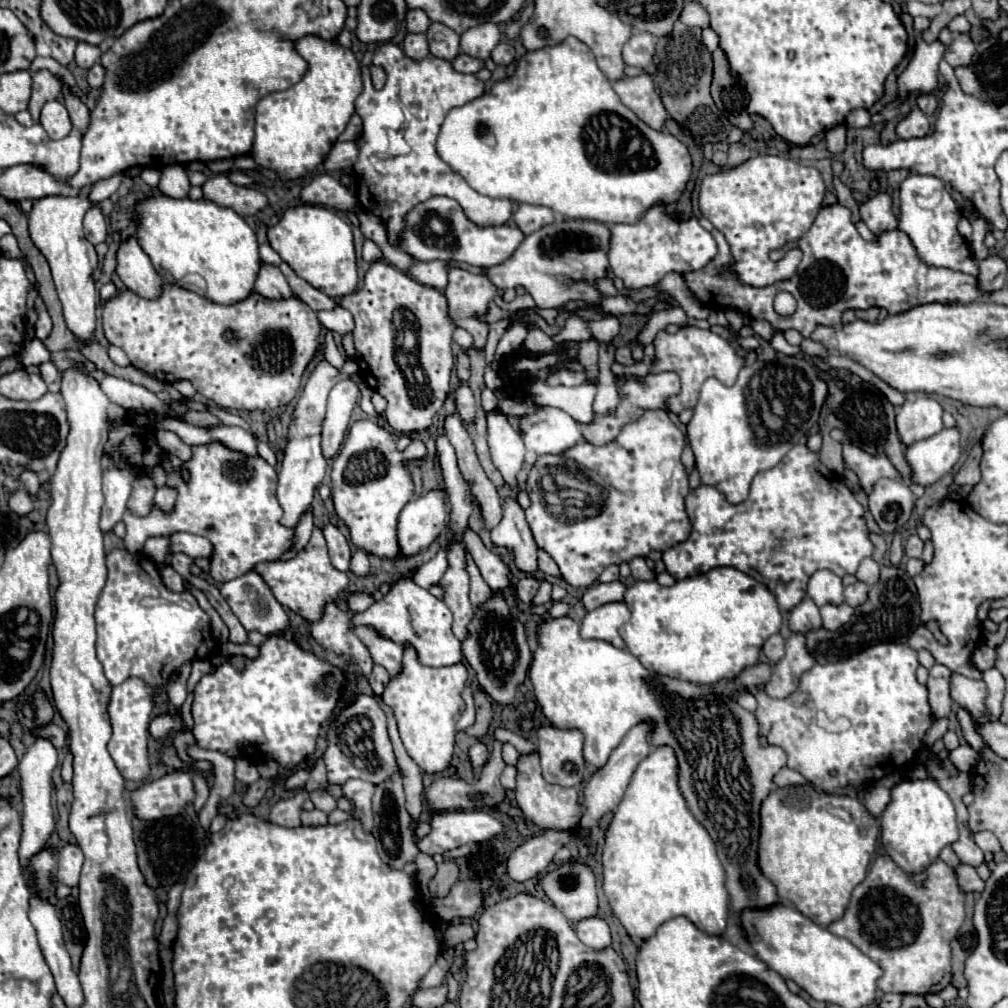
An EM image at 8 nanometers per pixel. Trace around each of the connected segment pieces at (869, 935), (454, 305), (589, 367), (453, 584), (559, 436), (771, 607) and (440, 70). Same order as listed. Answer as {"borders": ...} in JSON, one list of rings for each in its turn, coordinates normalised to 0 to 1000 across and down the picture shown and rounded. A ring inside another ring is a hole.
{"borders":[[[[870,849],[864,857],[860,871],[846,883],[844,897],[834,913],[822,917],[822,925],[844,933],[858,948],[868,952],[876,962],[876,968],[870,972],[874,984],[888,986],[928,986],[934,984],[943,974],[943,940],[941,935],[947,931],[947,925],[955,917],[955,883],[949,877],[947,863],[936,853],[928,853],[920,863],[902,867],[894,863],[884,849]]],[[[445,264],[443,274],[445,282],[441,286],[441,294],[447,302],[447,315],[469,333],[473,345],[479,345],[485,325],[469,313],[485,308],[485,300],[491,296],[491,286],[483,274],[473,274],[453,264]]],[[[590,337],[576,339],[574,359],[580,363],[580,369],[588,375],[592,375],[592,351],[594,351],[594,341]]],[[[457,540],[445,542],[445,563],[436,579],[441,585],[441,599],[449,605],[449,621],[463,621],[469,599],[465,595],[465,569],[461,565],[461,546]]],[[[503,393],[495,395],[495,405],[501,411],[519,411],[519,409],[523,411],[523,415],[519,415],[515,425],[519,429],[521,444],[531,448],[533,452],[539,452],[539,450],[559,450],[564,444],[568,444],[574,438],[578,438],[578,429],[576,429],[574,421],[564,411],[561,411],[559,407],[545,405],[545,403],[533,403],[527,395],[503,395]]],[[[707,563],[705,567],[701,569],[693,569],[689,573],[682,573],[682,575],[676,575],[676,577],[670,577],[668,581],[656,581],[652,577],[632,577],[630,581],[622,583],[622,591],[620,591],[620,599],[622,603],[626,605],[626,615],[614,623],[614,629],[616,633],[620,635],[622,639],[622,645],[646,667],[650,669],[660,669],[660,671],[666,671],[666,673],[674,673],[674,675],[682,675],[686,679],[709,679],[711,675],[715,673],[727,673],[729,669],[733,669],[735,665],[739,665],[741,661],[749,661],[751,655],[753,655],[753,645],[757,641],[757,637],[771,629],[773,627],[773,621],[775,621],[775,609],[773,609],[773,603],[769,599],[769,593],[765,591],[765,587],[761,587],[761,583],[757,579],[753,579],[751,575],[747,575],[745,571],[729,565],[729,563]]],[[[388,42],[376,44],[372,48],[370,63],[378,65],[384,73],[384,79],[394,81],[394,99],[400,105],[406,105],[406,111],[410,113],[406,125],[404,125],[404,141],[410,147],[404,157],[386,157],[380,159],[376,155],[370,155],[370,151],[364,147],[364,131],[370,131],[370,103],[374,103],[374,89],[368,83],[368,71],[364,65],[360,65],[360,91],[352,99],[352,111],[360,119],[360,133],[354,139],[356,143],[356,159],[352,161],[350,169],[354,175],[354,196],[356,202],[362,208],[368,208],[372,214],[376,214],[382,220],[384,236],[388,244],[396,244],[396,232],[402,228],[402,214],[408,206],[412,206],[416,200],[422,200],[430,194],[443,194],[457,202],[461,214],[481,226],[481,224],[499,224],[509,210],[507,198],[493,198],[485,194],[477,194],[471,190],[457,173],[449,171],[443,161],[439,161],[432,149],[434,141],[434,127],[438,127],[441,115],[445,109],[459,105],[475,95],[481,93],[481,83],[471,73],[457,73],[449,69],[447,62],[436,60],[432,56],[424,56],[416,62],[402,56],[400,48]],[[368,113],[368,115],[366,115]]]]}

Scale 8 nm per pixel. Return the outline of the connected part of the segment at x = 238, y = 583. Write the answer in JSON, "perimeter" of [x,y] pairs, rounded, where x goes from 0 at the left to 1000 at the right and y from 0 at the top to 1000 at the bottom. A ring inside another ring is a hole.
{"perimeter":[[[249,567],[249,569],[241,569],[233,575],[227,575],[219,581],[219,589],[221,593],[225,595],[227,603],[231,605],[231,609],[237,613],[237,617],[241,619],[241,623],[245,627],[249,625],[255,625],[263,631],[273,631],[273,629],[279,629],[285,621],[287,621],[287,613],[281,605],[281,601],[273,595],[269,583],[265,581],[265,577],[259,573],[259,569],[255,567]]]}

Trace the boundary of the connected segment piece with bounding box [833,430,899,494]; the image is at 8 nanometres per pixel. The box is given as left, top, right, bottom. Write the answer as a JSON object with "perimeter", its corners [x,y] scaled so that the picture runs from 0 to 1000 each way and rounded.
{"perimeter":[[[828,427],[826,429],[828,437],[836,437],[838,444],[836,444],[836,452],[838,452],[838,460],[840,464],[844,464],[850,472],[852,478],[856,482],[856,486],[862,490],[868,476],[872,474],[892,474],[892,470],[888,468],[888,464],[884,464],[884,458],[878,452],[860,452],[860,448],[856,448],[854,444],[848,444],[844,440],[840,440],[836,429]]]}

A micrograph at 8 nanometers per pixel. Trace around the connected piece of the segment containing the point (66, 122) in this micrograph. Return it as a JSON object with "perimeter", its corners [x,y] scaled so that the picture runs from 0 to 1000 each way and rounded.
{"perimeter":[[[59,99],[47,101],[41,109],[41,119],[39,123],[43,125],[43,129],[49,133],[49,137],[59,139],[64,137],[70,131],[70,119],[66,115],[66,107],[64,103],[61,103]]]}

